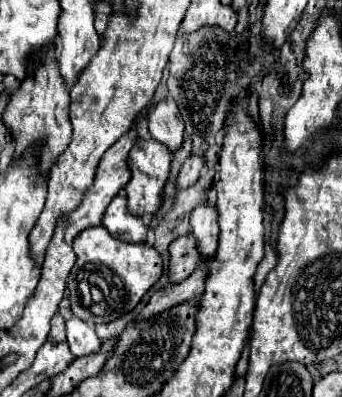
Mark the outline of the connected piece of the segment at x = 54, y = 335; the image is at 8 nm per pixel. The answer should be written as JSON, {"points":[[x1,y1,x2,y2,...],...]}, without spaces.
{"points":[[57,313,51,319,51,331,49,331,49,339,51,343,63,343,65,341,65,319]]}

